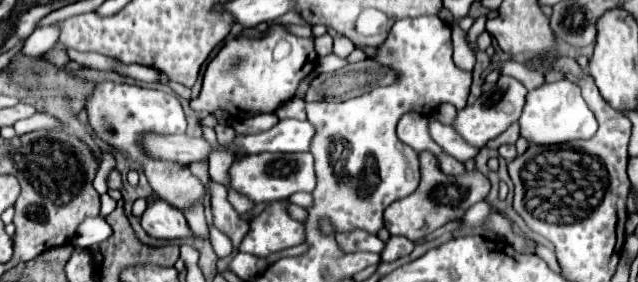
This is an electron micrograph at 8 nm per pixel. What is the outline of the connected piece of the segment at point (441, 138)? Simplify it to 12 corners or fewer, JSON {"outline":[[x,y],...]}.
{"outline":[[431,120],[431,138],[459,162],[475,158],[453,126]]}

